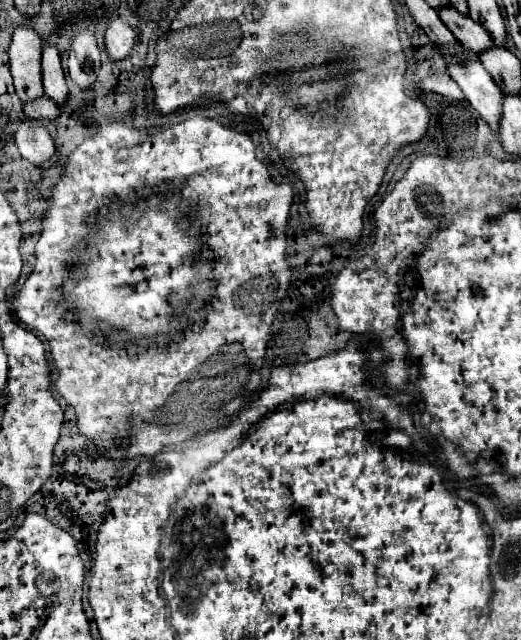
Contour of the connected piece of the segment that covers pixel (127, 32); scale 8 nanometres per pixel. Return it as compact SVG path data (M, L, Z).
M116 19L106 29L104 47L106 47L106 53L108 53L108 57L112 61L122 61L122 59L130 57L132 47L134 47L134 41L136 41L134 29L126 21Z

